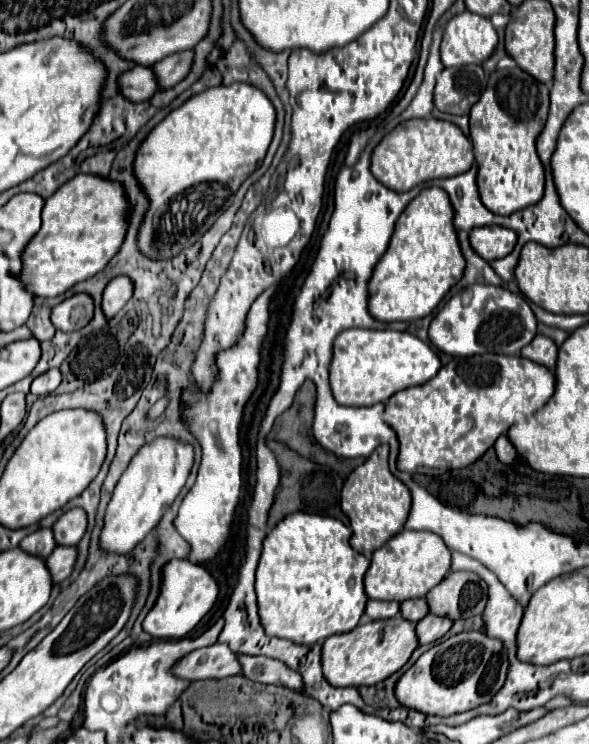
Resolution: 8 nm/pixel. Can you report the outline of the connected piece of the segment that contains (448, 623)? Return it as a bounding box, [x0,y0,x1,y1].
[416,614,452,644]

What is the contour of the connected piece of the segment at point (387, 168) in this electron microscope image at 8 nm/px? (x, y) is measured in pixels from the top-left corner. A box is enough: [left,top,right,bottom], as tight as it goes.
[372,118,474,192]

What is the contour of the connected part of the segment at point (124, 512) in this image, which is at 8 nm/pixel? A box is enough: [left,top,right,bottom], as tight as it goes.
[100,438,194,554]

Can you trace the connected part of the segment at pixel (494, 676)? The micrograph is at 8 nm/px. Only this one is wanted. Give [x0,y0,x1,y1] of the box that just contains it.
[396,632,510,716]

